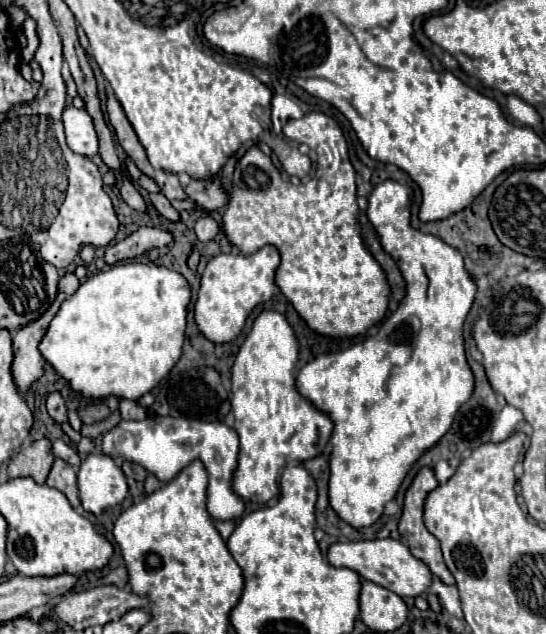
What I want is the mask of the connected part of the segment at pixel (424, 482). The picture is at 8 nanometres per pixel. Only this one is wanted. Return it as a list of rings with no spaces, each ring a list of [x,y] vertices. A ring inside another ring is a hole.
[[[420,467],[420,471],[416,473],[412,485],[408,487],[408,491],[406,491],[406,495],[404,495],[404,509],[402,509],[402,517],[400,517],[400,521],[398,521],[398,531],[400,531],[402,539],[406,541],[410,553],[412,553],[416,559],[424,561],[436,577],[440,577],[444,583],[452,585],[452,583],[454,583],[454,577],[452,577],[452,573],[448,571],[448,567],[444,565],[442,551],[440,551],[440,543],[438,543],[438,539],[426,529],[426,525],[424,525],[424,521],[422,521],[424,499],[426,499],[426,495],[428,495],[434,487],[438,487],[438,479],[436,479],[434,471],[432,471],[430,467]]]

